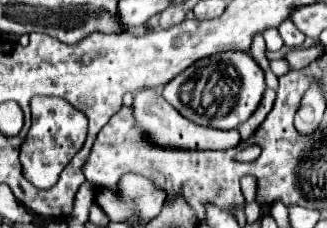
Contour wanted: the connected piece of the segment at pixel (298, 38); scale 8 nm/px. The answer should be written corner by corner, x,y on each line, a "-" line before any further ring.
285,20
283,24
279,24
279,32
281,32
285,46
289,46
289,48
299,48
305,42
305,36
295,28
295,24
291,20

